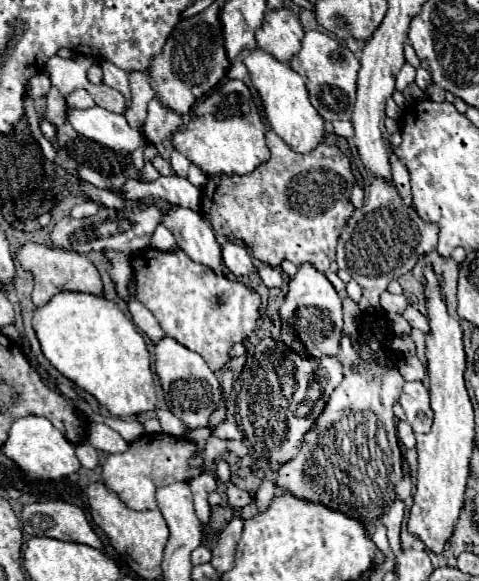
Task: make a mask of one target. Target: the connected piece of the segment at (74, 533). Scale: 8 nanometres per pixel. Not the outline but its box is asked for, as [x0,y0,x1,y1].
[22,500,104,550]

